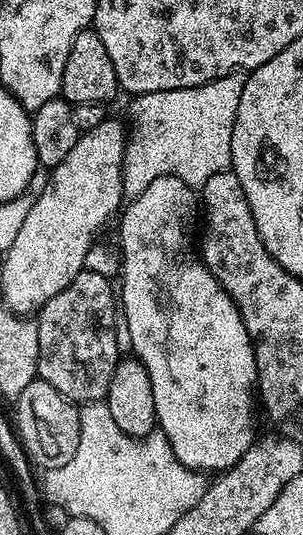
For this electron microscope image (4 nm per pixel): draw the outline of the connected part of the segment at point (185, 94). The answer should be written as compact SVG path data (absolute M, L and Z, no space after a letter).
M242 73L230 74L224 78L218 78L212 82L206 82L200 86L193 88L177 88L169 92L149 92L141 94L130 99L131 102L131 126L129 122L129 137L127 139L127 151L123 153L123 196L124 199L130 200L141 196L141 192L145 192L145 188L149 188L149 184L153 184L153 180L157 180L161 176L173 176L177 180L181 180L186 186L192 188L202 188L209 176L217 176L217 172L231 169L231 145L233 144L233 124L237 120L237 104L241 104L241 88L245 88L247 83L246 77Z

